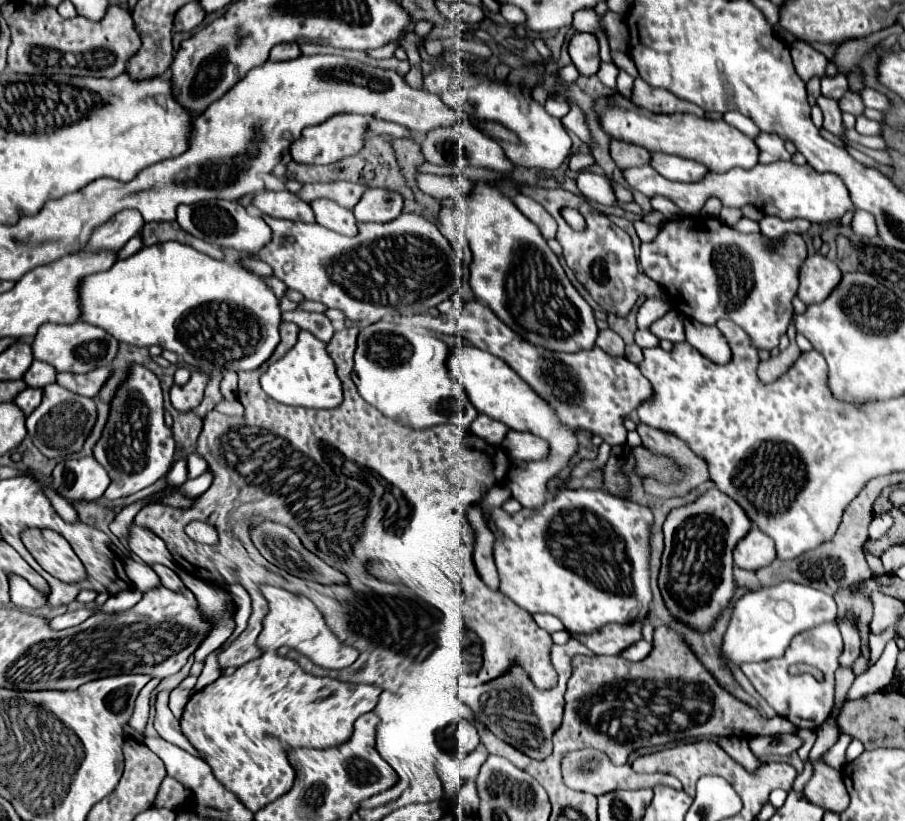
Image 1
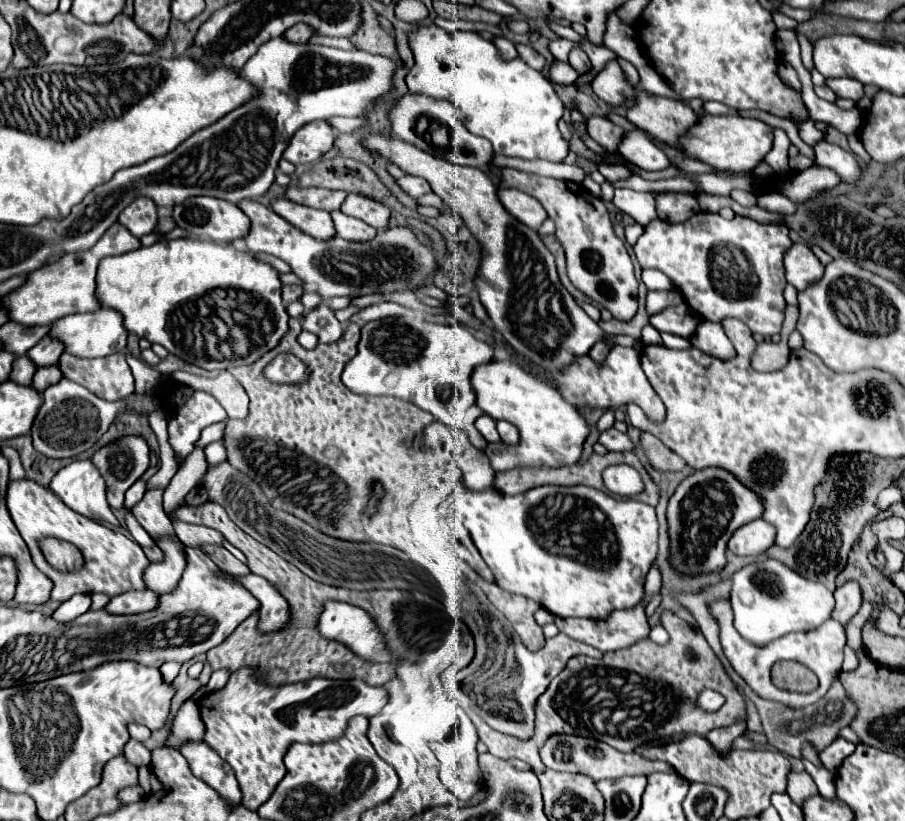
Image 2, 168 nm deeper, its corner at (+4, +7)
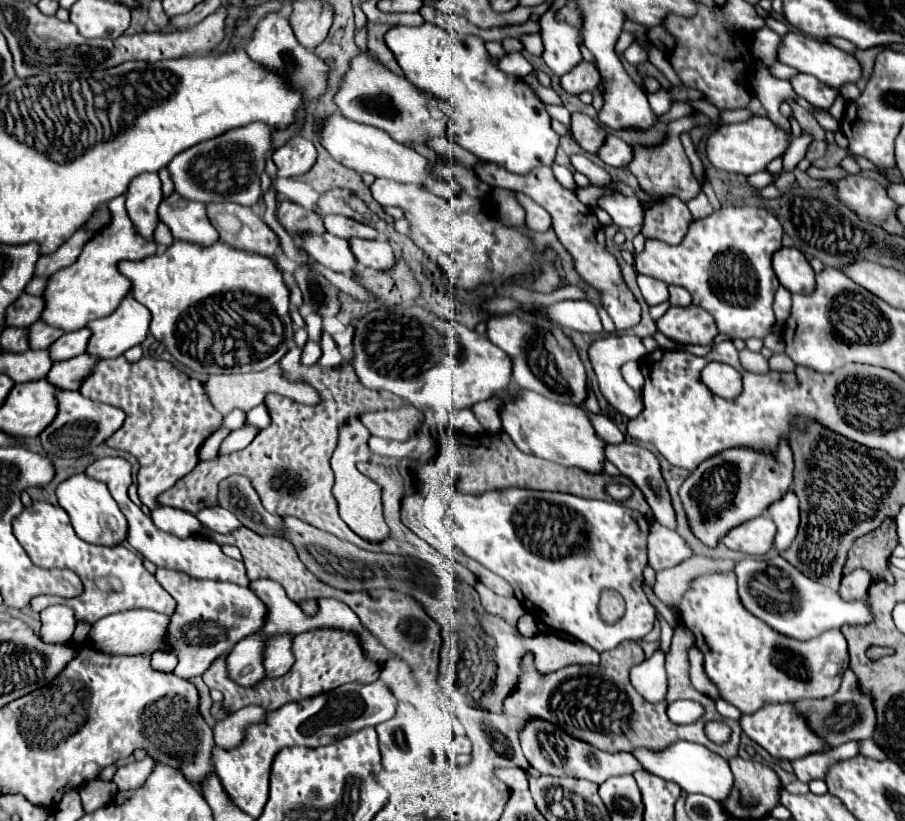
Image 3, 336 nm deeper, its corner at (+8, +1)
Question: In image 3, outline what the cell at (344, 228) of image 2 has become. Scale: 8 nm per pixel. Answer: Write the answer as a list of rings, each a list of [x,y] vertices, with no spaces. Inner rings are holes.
[[[354,240],[350,242],[354,256],[366,268],[386,272],[396,266],[396,256],[386,240]]]

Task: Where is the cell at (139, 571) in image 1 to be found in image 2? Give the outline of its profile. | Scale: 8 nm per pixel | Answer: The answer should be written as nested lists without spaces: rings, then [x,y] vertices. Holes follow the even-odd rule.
[[[176,536],[159,538],[156,544],[163,547],[164,560],[160,564],[148,564],[144,570],[144,582],[156,594],[166,594],[176,588],[186,566],[186,556],[184,546]]]

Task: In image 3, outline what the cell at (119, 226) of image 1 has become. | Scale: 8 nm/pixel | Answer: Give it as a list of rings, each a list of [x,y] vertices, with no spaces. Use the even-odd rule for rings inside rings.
[[[140,174],[126,192],[126,210],[138,232],[152,238],[158,224],[158,204],[162,202],[162,182],[158,174]]]

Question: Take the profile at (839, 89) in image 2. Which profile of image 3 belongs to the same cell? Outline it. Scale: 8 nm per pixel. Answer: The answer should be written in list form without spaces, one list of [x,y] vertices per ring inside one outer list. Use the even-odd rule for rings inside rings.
[[[796,74],[790,78],[790,84],[792,84],[792,90],[808,100],[812,106],[816,108],[830,108],[834,104],[834,98],[838,96],[838,90],[830,88],[830,86],[824,86],[820,80],[816,80],[814,76],[806,76],[806,74]]]

